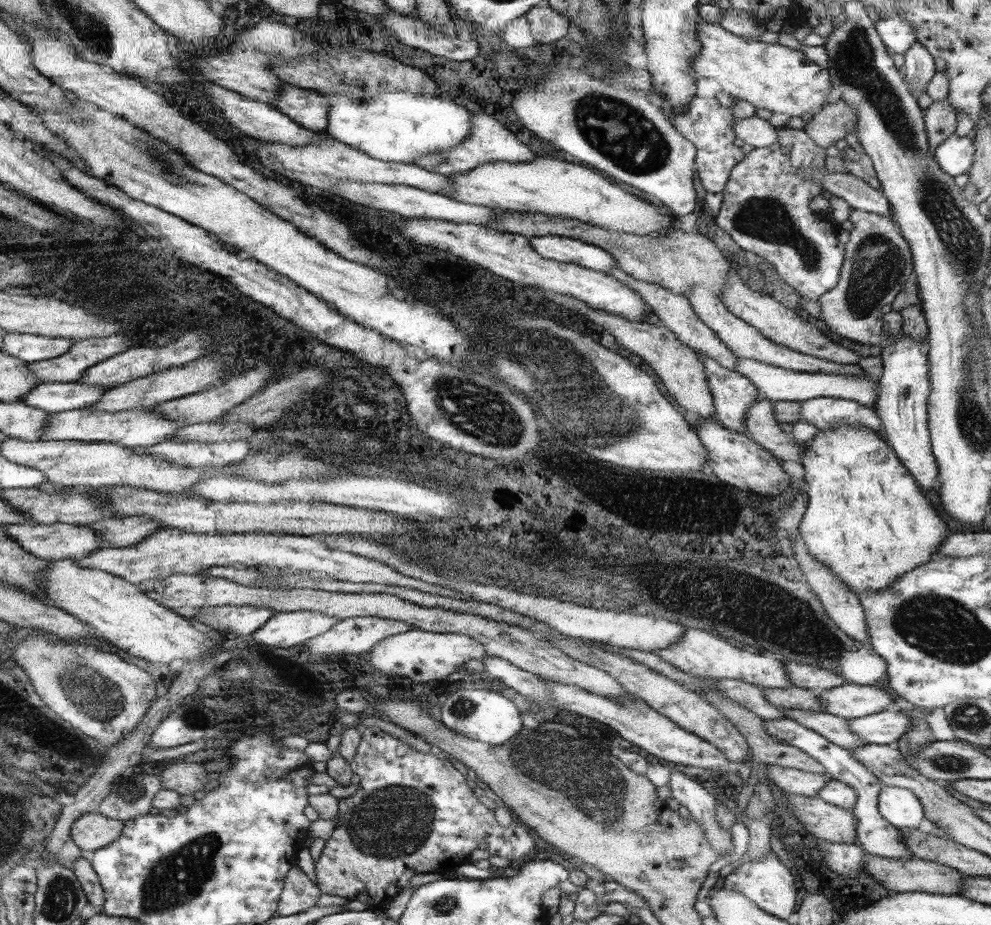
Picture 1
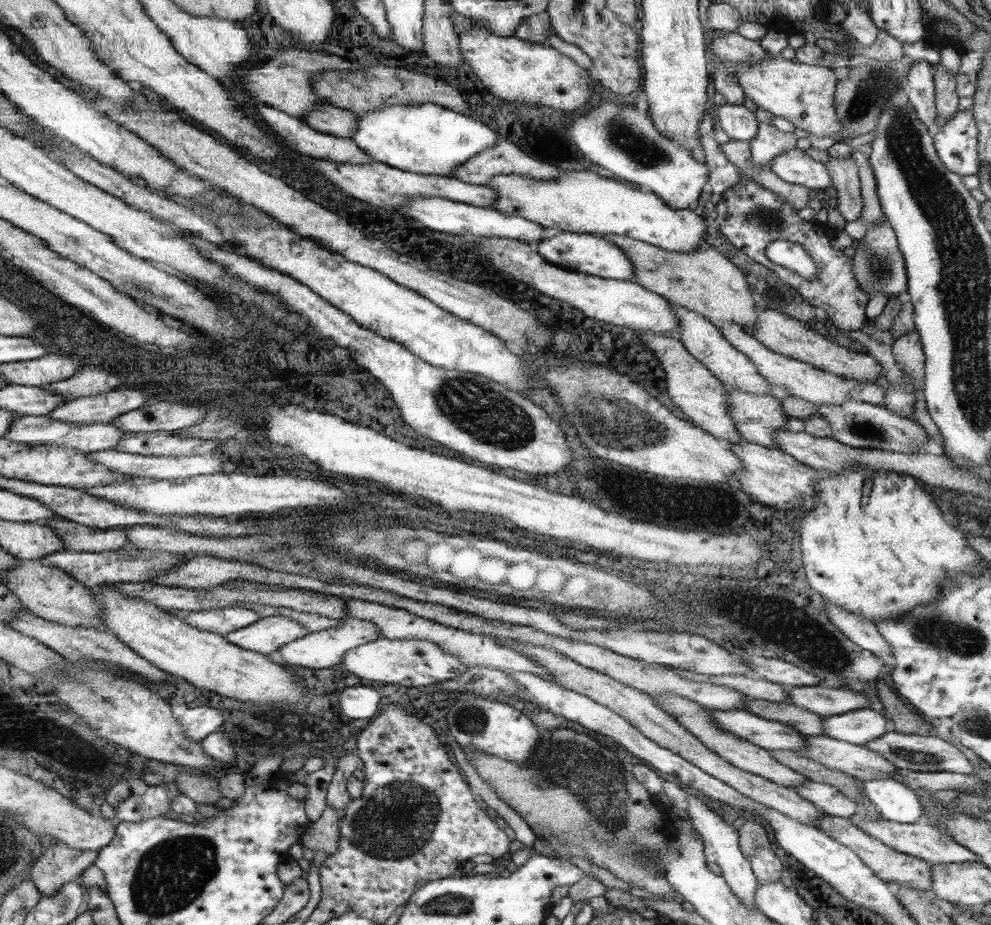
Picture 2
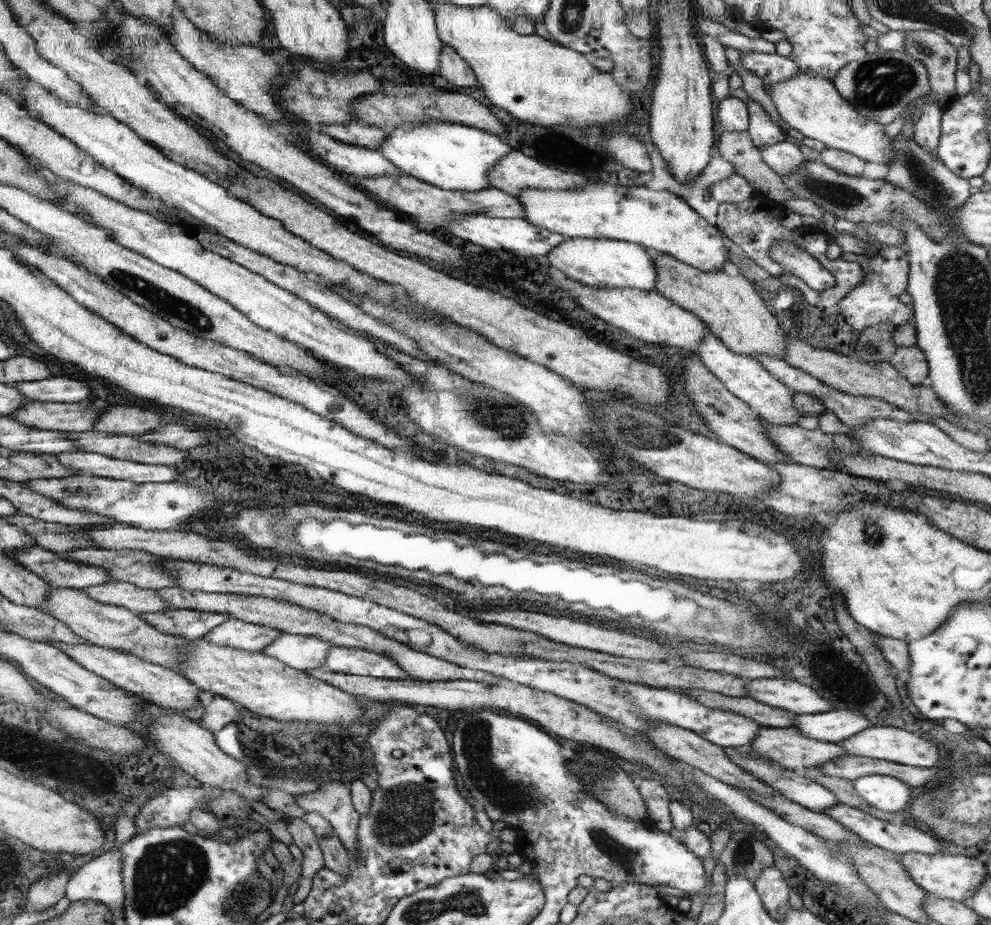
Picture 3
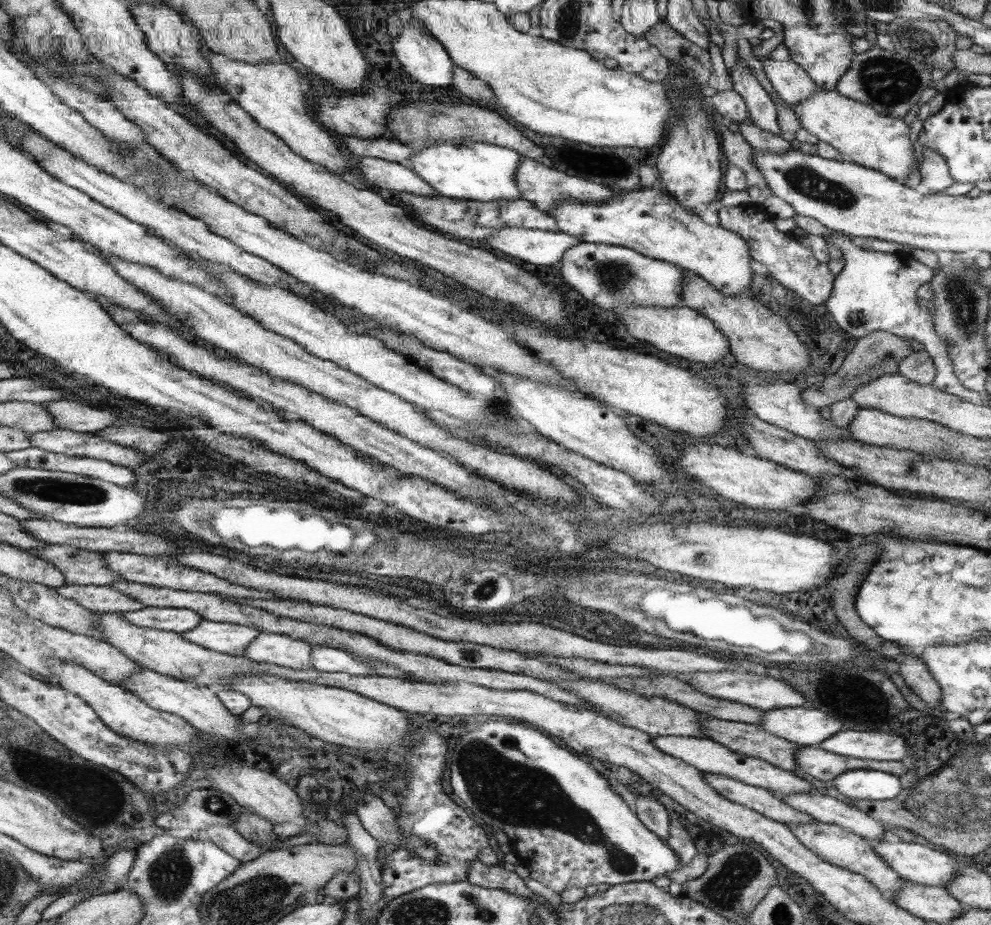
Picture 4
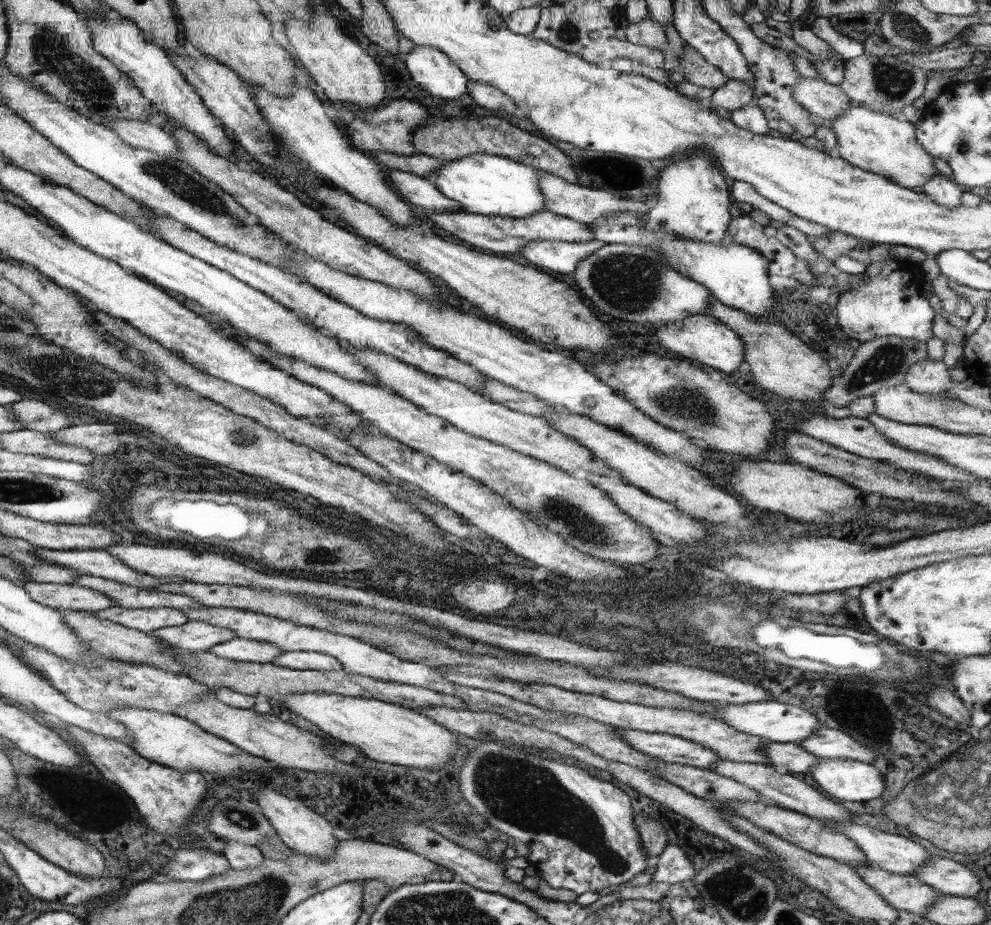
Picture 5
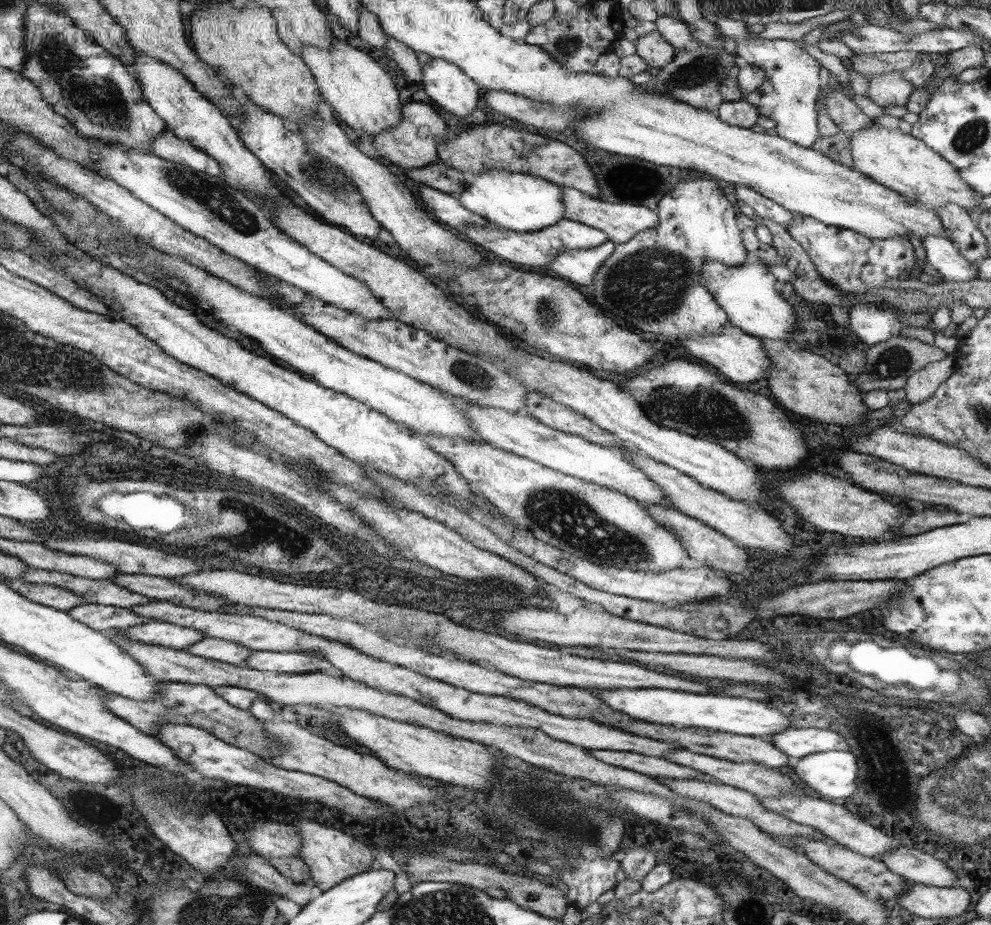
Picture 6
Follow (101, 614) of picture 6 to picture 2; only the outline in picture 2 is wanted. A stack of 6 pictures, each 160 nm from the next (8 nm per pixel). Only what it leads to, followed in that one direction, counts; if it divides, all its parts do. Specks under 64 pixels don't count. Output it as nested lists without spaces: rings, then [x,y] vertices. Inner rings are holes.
[[[241,606],[224,607],[209,611],[171,609],[169,614],[203,632],[212,632],[226,637],[226,634],[246,628],[262,620],[257,612]]]

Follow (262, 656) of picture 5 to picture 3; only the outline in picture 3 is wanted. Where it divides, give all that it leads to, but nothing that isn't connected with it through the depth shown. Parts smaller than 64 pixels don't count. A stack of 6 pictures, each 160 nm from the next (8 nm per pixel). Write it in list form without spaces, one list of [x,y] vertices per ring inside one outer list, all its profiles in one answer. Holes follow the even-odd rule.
[[[284,633],[261,651],[292,668],[309,670],[322,666],[332,645],[314,636],[304,637]]]

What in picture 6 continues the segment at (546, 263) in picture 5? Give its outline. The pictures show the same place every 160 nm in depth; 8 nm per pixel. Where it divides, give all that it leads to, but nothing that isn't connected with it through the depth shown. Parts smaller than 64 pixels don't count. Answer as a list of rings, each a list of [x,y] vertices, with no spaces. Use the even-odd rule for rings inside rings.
[[[607,240],[596,248],[567,250],[540,270],[546,276],[558,276],[580,286],[592,286],[594,277],[604,261],[614,252],[615,242]]]

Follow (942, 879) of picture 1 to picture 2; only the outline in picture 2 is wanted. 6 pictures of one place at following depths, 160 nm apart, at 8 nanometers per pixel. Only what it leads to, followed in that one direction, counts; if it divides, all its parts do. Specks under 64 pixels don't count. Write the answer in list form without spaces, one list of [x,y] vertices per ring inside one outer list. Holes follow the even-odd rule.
[[[824,815],[818,822],[817,828],[823,831],[830,838],[840,844],[851,848],[867,864],[874,874],[888,883],[894,882],[898,886],[912,887],[915,889],[928,891],[931,888],[931,868],[930,863],[920,860],[919,858],[896,852],[893,848],[882,844],[882,842],[871,838],[870,835],[857,828],[850,820],[842,817]]]

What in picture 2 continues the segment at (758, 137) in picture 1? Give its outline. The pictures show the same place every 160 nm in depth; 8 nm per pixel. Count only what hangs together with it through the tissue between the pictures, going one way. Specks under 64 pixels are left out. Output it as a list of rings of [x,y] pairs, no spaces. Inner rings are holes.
[[[724,104],[716,112],[716,121],[720,128],[733,140],[750,141],[758,132],[759,122],[756,115],[745,106]]]

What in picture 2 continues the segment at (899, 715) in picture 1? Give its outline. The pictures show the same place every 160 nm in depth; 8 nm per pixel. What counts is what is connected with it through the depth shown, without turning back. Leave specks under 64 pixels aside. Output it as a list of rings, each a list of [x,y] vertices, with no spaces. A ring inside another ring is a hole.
[[[863,708],[852,710],[841,715],[825,717],[823,720],[824,734],[836,740],[843,740],[850,744],[865,745],[866,742],[876,740],[886,734],[886,720],[888,716],[880,711]]]

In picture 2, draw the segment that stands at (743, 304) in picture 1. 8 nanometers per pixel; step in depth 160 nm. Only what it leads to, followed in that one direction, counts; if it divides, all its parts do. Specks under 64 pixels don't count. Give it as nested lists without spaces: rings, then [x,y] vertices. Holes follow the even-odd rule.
[[[759,308],[757,326],[755,326],[752,336],[772,352],[811,364],[811,366],[818,367],[818,370],[825,370],[834,376],[853,378],[858,382],[875,382],[882,375],[882,366],[876,358],[840,346],[812,330],[804,322],[796,320],[779,310]]]

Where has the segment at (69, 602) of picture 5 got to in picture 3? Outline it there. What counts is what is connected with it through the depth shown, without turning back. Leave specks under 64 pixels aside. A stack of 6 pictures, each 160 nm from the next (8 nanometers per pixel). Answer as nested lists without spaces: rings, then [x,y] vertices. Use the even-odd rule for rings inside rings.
[[[108,582],[85,590],[88,597],[102,604],[114,604],[130,609],[138,616],[143,612],[160,612],[169,604],[153,589],[142,589],[128,582]]]

